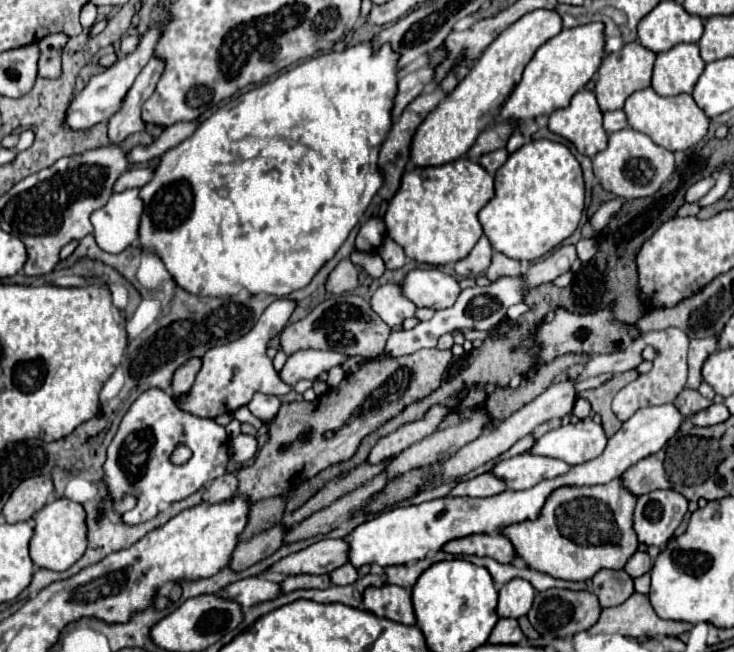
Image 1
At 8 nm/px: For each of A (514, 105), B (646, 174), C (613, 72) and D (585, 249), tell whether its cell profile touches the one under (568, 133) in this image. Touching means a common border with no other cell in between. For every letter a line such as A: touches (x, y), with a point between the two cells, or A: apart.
A: touches (567, 105)
B: touches (605, 147)
C: touches (597, 101)
D: apart

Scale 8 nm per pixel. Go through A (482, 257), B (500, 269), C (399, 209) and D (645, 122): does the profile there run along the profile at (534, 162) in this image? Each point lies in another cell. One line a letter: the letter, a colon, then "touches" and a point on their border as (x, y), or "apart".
A: touches (489, 242)
B: touches (510, 256)
C: touches (485, 204)
D: apart

